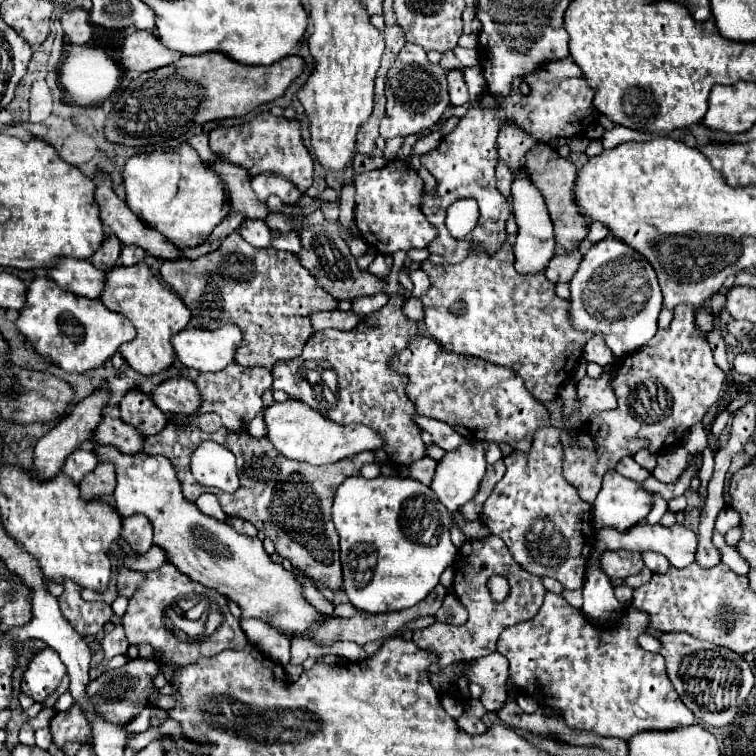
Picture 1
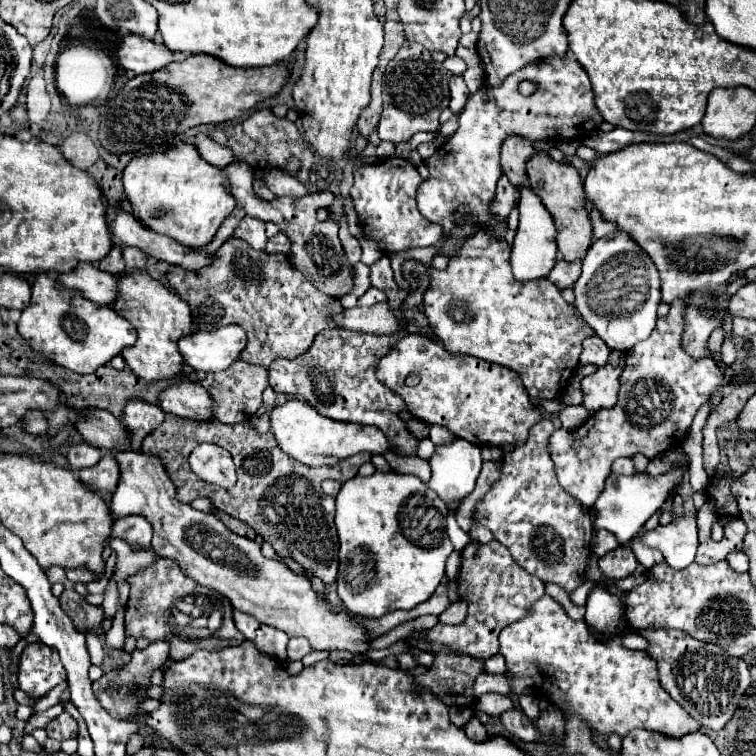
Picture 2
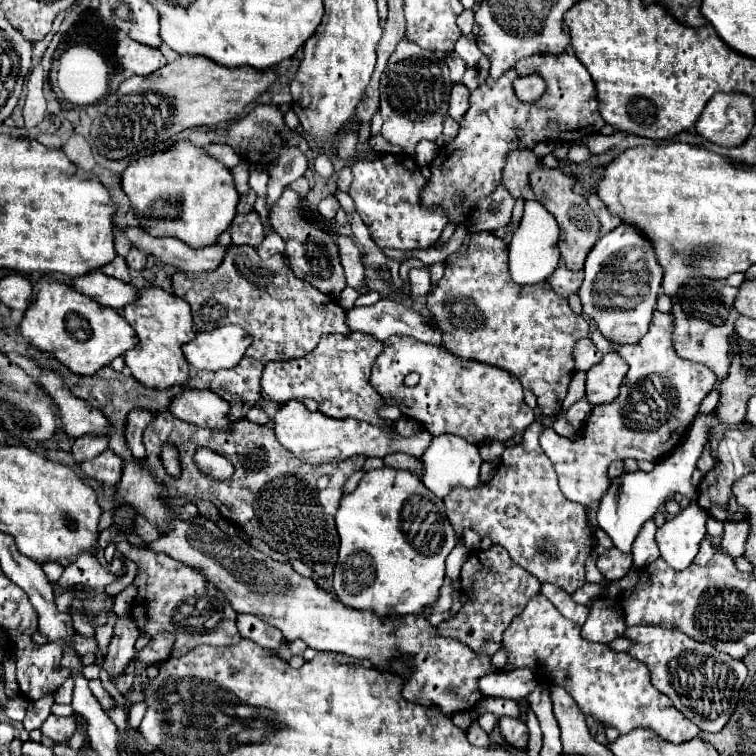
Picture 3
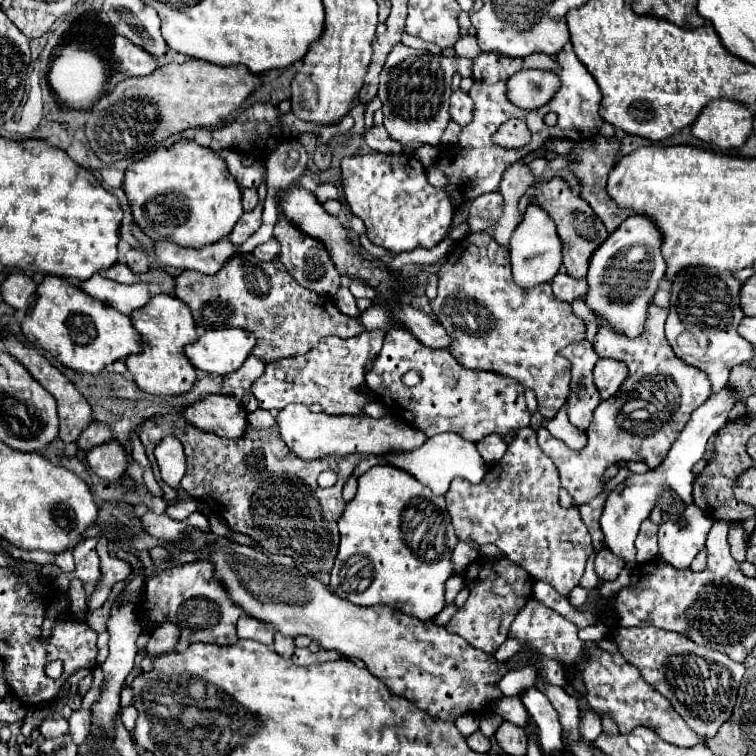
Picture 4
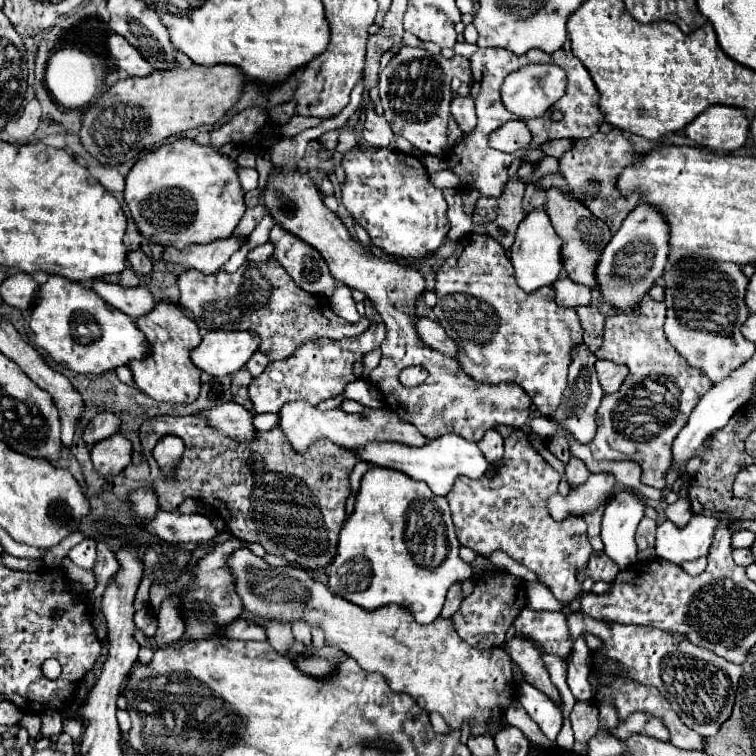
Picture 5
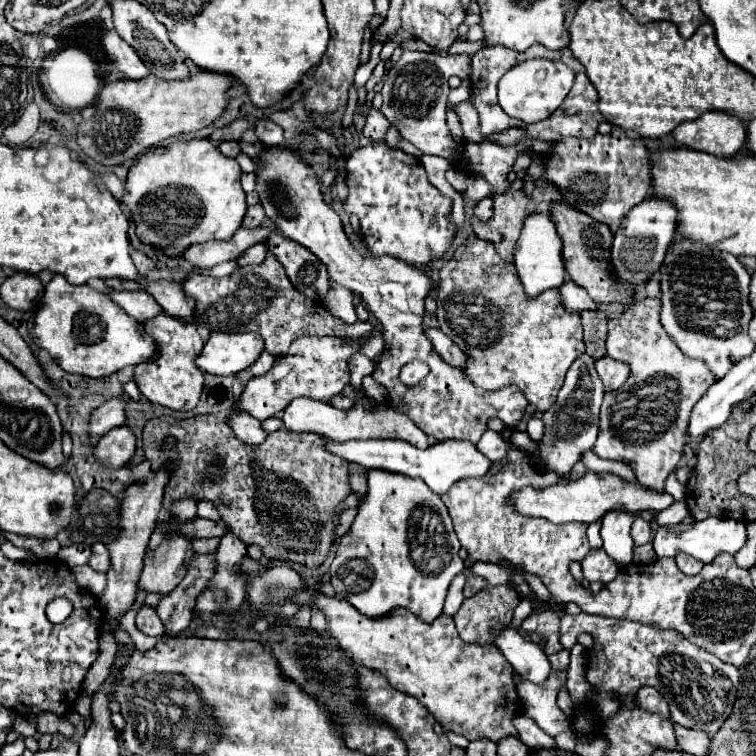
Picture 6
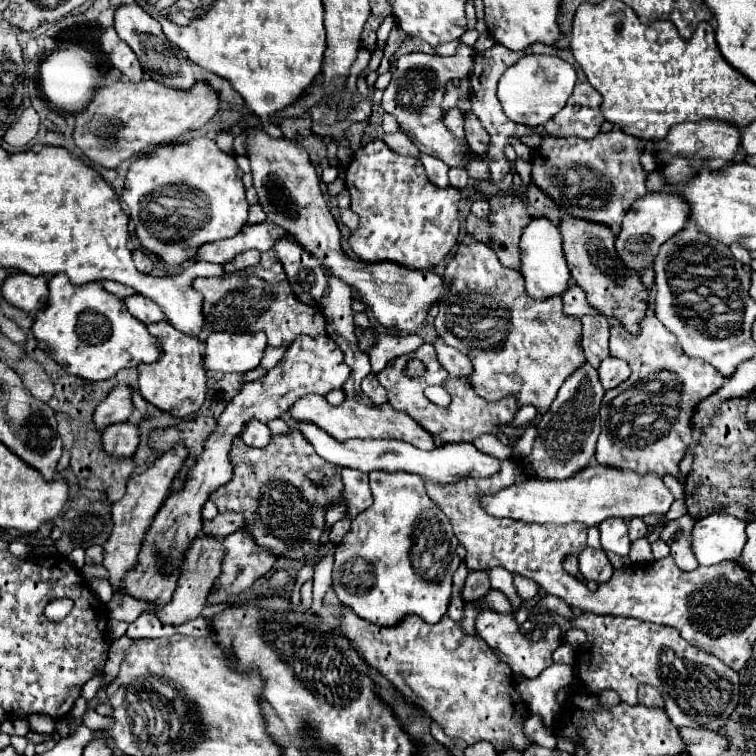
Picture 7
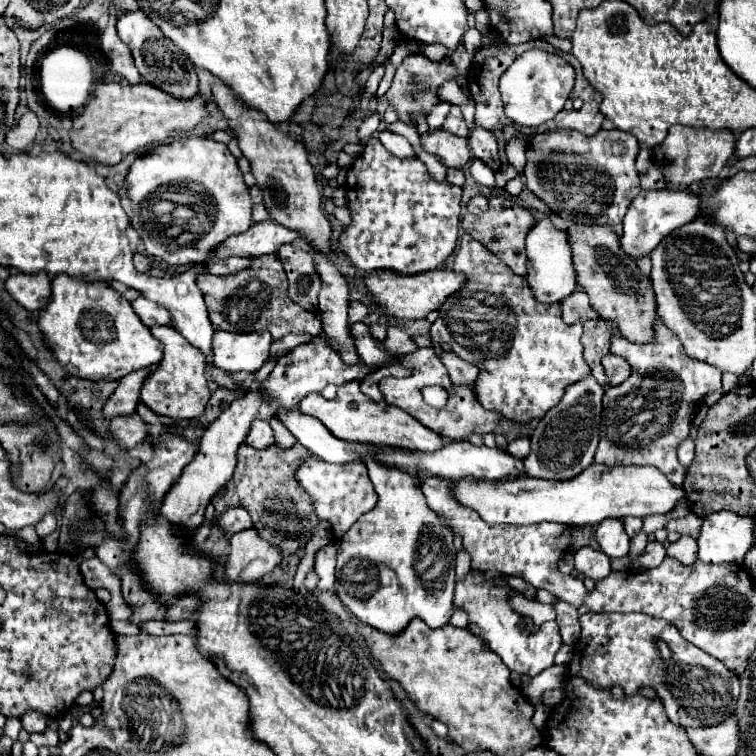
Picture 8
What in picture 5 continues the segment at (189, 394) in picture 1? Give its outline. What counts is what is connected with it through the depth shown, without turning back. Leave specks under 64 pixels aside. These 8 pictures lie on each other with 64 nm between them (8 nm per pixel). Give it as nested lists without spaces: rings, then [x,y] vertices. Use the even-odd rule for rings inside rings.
[[[234,400],[206,408],[200,412],[200,416],[206,420],[210,430],[218,432],[220,436],[228,436],[236,442],[252,440],[256,432],[252,426],[252,414]]]

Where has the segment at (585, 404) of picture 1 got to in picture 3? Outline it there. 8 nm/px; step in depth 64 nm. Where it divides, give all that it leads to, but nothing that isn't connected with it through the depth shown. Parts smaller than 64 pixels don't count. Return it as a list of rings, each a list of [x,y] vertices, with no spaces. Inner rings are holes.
[[[618,352],[604,354],[602,362],[588,370],[586,376],[586,400],[590,406],[600,406],[614,402],[620,384],[628,372],[628,364],[618,356]]]

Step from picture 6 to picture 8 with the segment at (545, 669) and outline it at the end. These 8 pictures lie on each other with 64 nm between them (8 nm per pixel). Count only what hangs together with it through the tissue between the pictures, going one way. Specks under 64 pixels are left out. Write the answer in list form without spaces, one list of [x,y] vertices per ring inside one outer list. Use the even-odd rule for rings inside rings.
[[[470,572],[464,580],[456,582],[456,592],[454,592],[454,604],[462,606],[468,616],[470,624],[468,630],[480,636],[502,660],[504,664],[512,670],[518,672],[520,676],[536,676],[544,668],[554,664],[554,654],[562,646],[560,638],[560,628],[556,622],[544,622],[536,632],[528,632],[520,626],[522,614],[514,612],[508,604],[508,596],[504,588],[496,588],[494,582],[482,580],[480,572]]]

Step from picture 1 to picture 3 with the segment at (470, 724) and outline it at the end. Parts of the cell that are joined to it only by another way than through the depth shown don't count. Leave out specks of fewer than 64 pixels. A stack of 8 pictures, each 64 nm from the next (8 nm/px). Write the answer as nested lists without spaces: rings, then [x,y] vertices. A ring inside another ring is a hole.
[[[474,722],[468,730],[466,730],[466,736],[468,736],[468,742],[474,744],[474,746],[488,746],[488,734],[480,728],[478,722]]]

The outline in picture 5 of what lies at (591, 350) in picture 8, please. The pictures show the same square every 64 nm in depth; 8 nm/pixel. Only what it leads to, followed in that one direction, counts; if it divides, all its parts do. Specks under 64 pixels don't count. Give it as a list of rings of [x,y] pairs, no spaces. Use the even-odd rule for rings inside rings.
[[[594,304],[580,306],[580,308],[576,308],[576,312],[578,312],[578,318],[584,328],[584,342],[588,344],[590,350],[596,350],[598,344],[602,342],[602,328],[604,328],[606,316]]]

